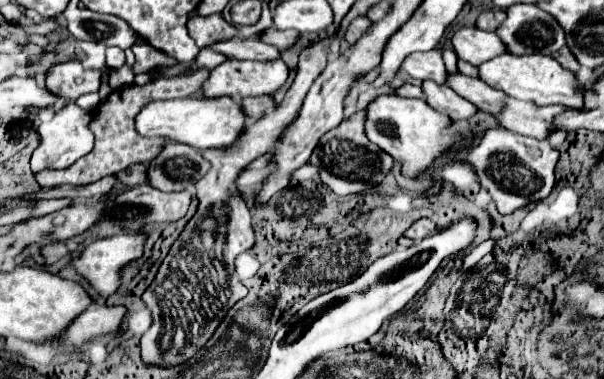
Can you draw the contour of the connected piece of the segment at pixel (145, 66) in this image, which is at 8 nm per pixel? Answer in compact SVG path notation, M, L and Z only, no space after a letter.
M137 44L133 48L135 52L135 64L131 66L133 74L143 74L143 72L151 72L153 68L163 68L163 66L175 66L177 60L171 58L169 54L149 46L149 44Z

